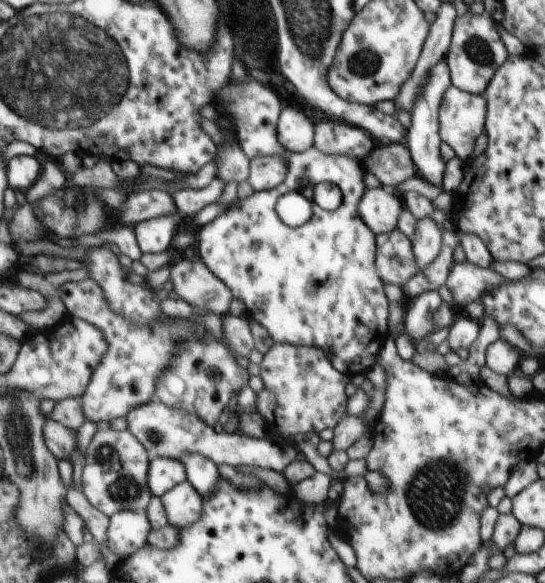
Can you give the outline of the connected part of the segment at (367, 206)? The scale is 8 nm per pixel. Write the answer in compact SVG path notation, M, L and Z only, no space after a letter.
M385 188L366 189L359 202L362 220L375 235L389 233L397 228L404 206L397 193Z

